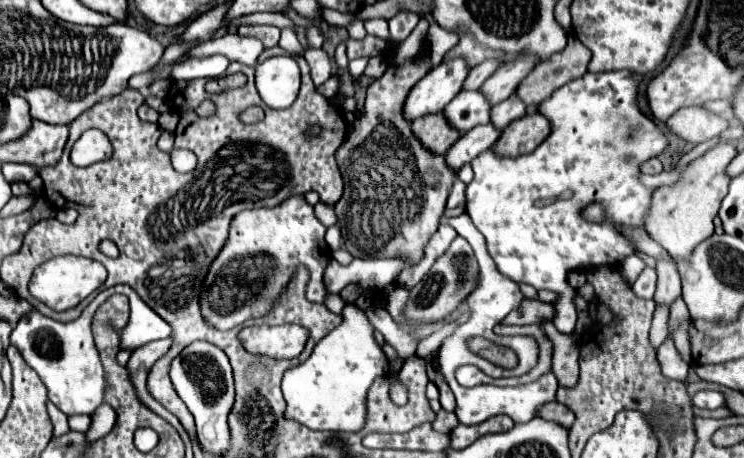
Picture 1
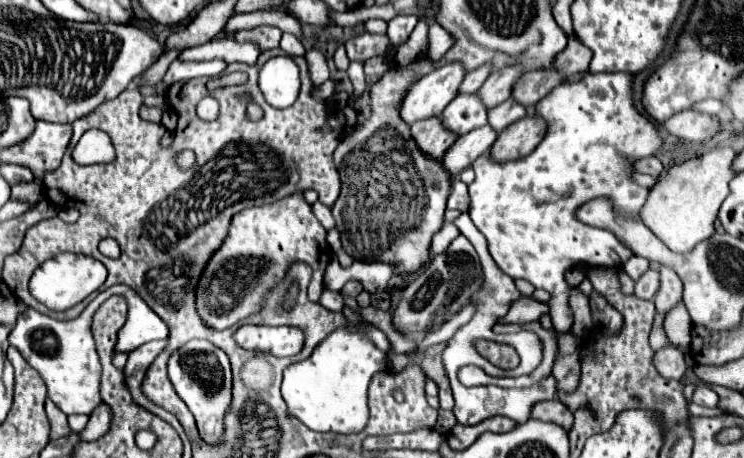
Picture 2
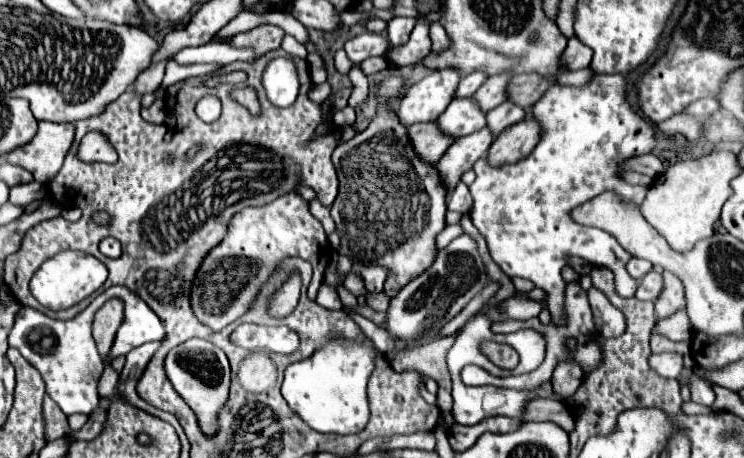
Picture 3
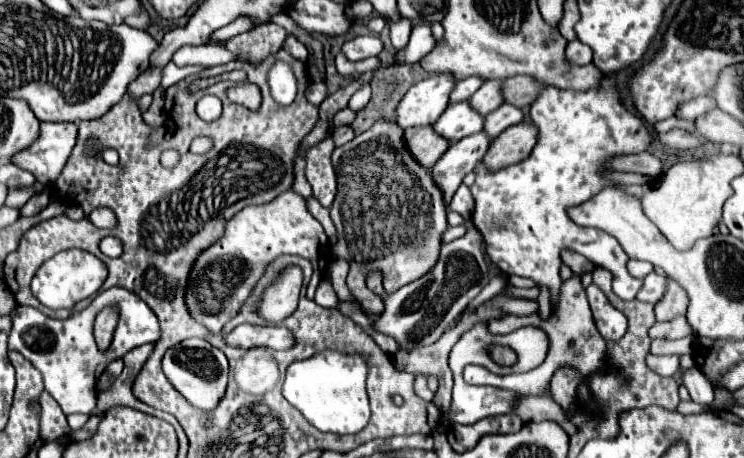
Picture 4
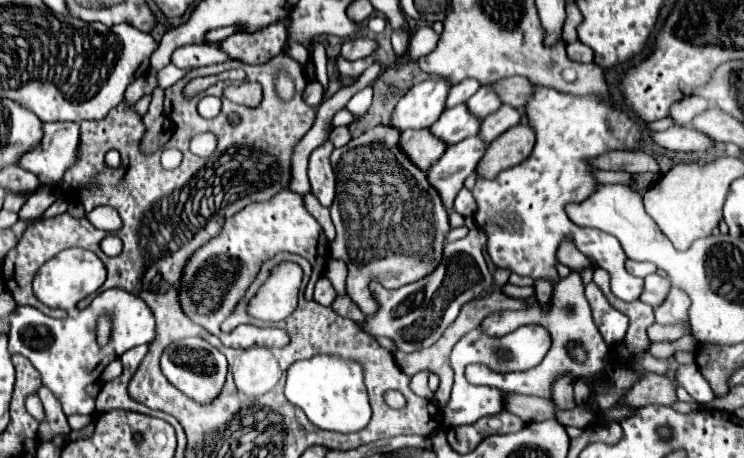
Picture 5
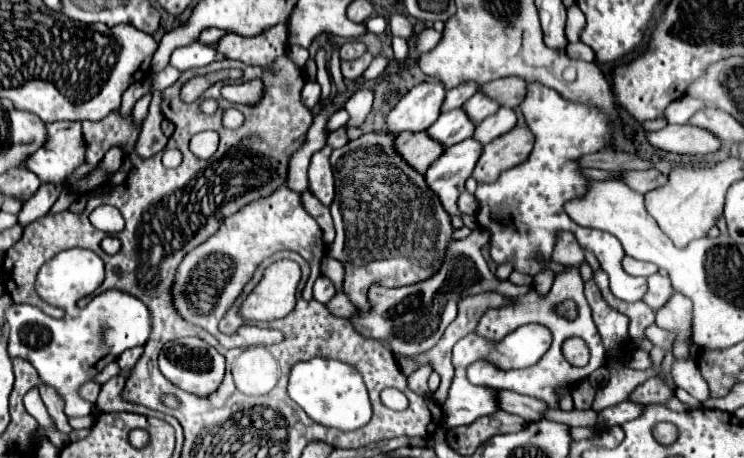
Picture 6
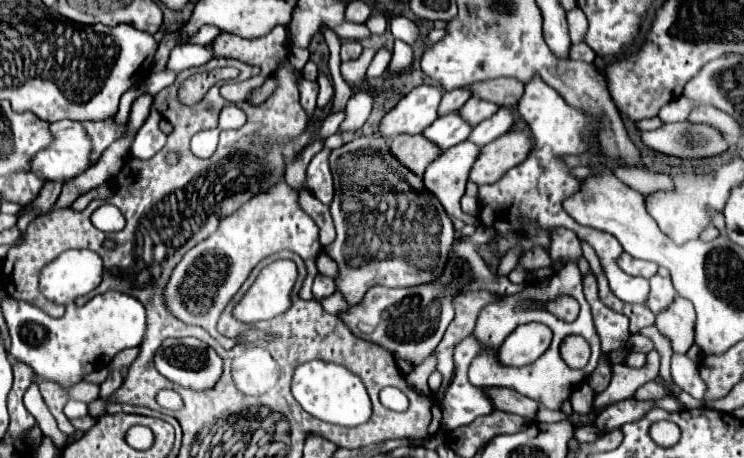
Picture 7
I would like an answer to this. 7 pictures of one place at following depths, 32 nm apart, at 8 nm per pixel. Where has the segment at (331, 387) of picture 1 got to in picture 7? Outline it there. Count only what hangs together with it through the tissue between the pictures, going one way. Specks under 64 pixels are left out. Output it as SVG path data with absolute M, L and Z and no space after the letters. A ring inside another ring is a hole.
M320 360L300 364L292 378L292 394L306 412L324 422L340 426L358 426L364 424L372 414L372 404L362 380L340 364L330 364Z

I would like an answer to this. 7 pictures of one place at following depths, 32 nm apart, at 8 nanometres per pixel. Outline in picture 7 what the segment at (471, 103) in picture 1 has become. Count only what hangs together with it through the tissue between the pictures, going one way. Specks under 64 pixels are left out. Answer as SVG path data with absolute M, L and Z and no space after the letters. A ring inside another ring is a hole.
M452 112L450 116L442 116L434 124L424 128L422 136L444 152L444 150L456 146L458 142L464 142L468 138L468 134L470 134L470 126L464 124L464 120L460 120L460 116L456 112Z

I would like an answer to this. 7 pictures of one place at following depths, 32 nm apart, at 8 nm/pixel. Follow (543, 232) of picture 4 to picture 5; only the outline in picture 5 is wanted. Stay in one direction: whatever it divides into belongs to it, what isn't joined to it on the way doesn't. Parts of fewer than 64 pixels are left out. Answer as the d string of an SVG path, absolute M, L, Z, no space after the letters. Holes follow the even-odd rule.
M536 86L530 100L526 102L526 118L530 128L536 132L536 144L532 154L518 166L508 168L500 172L494 180L476 180L476 188L472 190L478 210L474 214L476 224L486 232L488 236L488 254L492 262L498 268L510 268L512 272L520 276L530 276L530 278L548 278L552 284L558 280L556 272L556 248L560 246L562 238L572 238L574 244L578 246L580 252L586 256L592 256L598 266L602 266L610 274L610 286L614 296L618 296L624 302L634 302L640 298L644 290L644 278L634 278L632 274L626 272L624 260L626 254L622 250L619 241L612 235L602 233L594 228L582 228L574 226L574 222L568 222L564 206L570 202L582 202L584 198L590 196L590 192L596 190L596 180L590 174L592 168L586 164L588 158L594 158L598 154L604 154L608 150L638 150L640 148L640 128L638 124L614 104L604 104L598 98L576 98L576 96L566 96L562 92L556 92L554 88L544 88Z

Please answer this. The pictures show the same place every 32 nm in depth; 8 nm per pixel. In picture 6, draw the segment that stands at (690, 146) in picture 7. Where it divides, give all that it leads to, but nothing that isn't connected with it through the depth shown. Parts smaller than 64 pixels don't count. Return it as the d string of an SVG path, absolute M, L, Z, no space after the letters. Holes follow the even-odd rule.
M668 124L662 130L648 132L646 142L658 150L674 154L710 154L724 144L710 130L692 124Z

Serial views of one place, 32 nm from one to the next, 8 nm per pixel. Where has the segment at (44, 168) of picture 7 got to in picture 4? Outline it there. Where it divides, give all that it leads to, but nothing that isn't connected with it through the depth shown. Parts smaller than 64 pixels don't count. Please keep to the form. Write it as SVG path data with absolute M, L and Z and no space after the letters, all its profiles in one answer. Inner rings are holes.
M42 122L36 144L18 152L12 162L32 172L40 184L52 184L62 174L72 148L76 146L76 136L78 126L74 122Z

